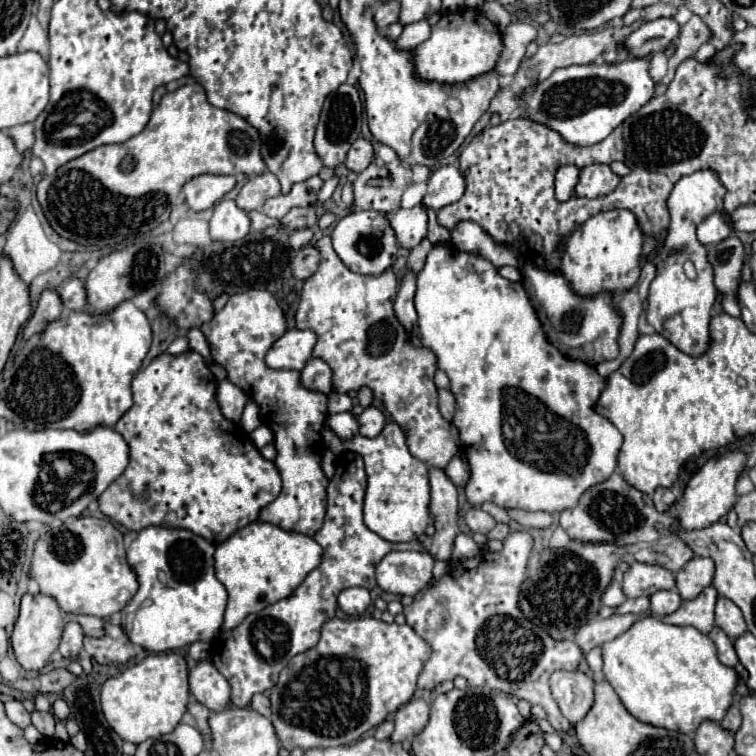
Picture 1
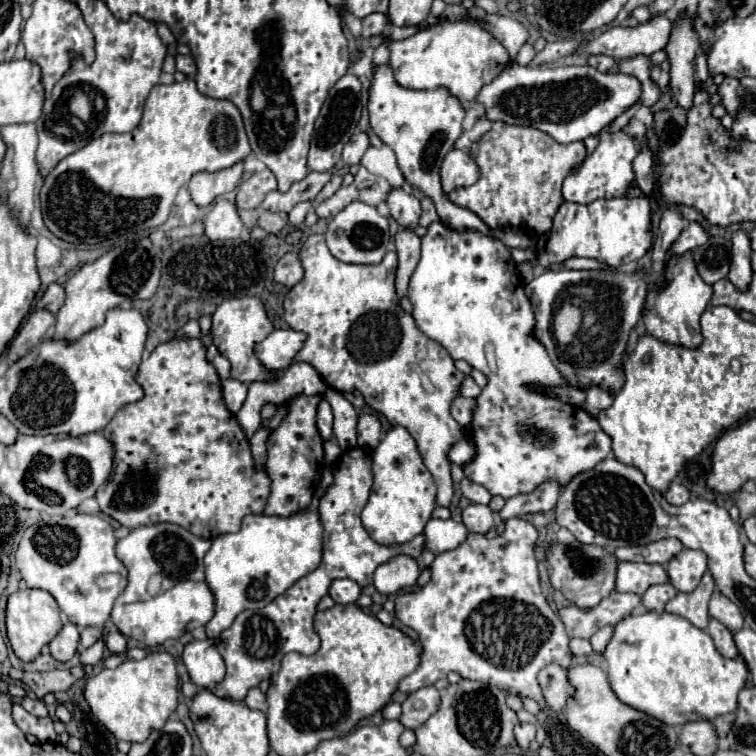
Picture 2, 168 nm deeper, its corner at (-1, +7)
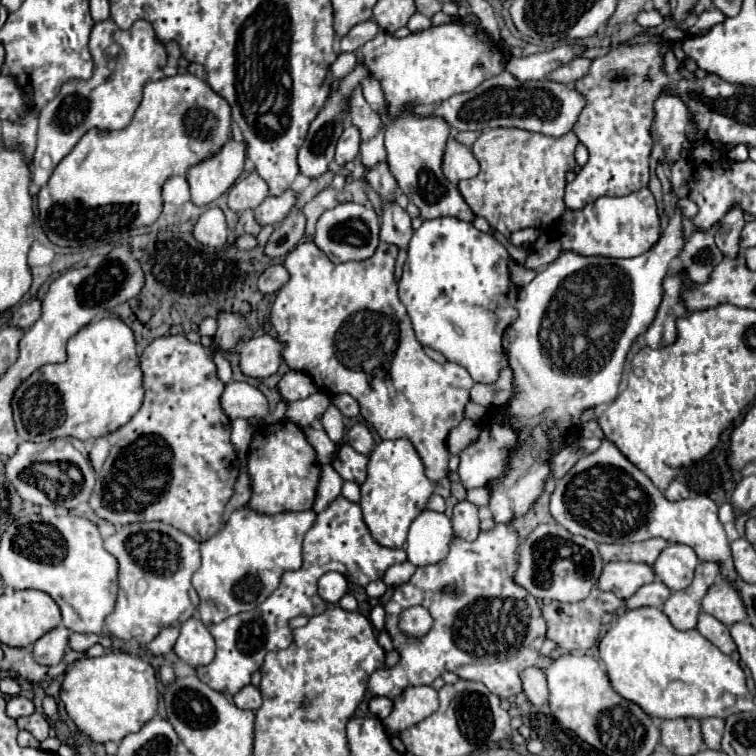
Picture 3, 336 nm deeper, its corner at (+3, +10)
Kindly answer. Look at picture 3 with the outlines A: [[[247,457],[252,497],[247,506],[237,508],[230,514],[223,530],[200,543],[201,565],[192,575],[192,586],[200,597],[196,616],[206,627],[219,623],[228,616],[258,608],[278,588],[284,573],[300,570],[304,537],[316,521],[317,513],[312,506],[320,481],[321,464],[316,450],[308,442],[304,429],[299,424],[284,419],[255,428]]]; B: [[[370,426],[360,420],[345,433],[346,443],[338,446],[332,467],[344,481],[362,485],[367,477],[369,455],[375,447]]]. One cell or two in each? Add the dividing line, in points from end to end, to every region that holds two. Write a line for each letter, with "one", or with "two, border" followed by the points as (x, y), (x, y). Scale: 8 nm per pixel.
A: two, border (248, 505), (253, 510), (268, 514), (287, 510), (311, 509)
B: two, border (346, 443), (357, 451), (368, 456)

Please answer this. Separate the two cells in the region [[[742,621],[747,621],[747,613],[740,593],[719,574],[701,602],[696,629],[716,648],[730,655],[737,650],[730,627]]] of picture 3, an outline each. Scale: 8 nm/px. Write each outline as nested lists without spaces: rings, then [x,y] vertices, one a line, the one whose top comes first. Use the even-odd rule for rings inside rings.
[[[720,574],[714,584],[708,588],[701,602],[701,611],[714,616],[729,627],[737,622],[747,621],[740,593]]]
[[[701,611],[696,629],[724,654],[730,655],[737,650],[736,643],[730,633],[730,627],[722,624],[714,616]]]

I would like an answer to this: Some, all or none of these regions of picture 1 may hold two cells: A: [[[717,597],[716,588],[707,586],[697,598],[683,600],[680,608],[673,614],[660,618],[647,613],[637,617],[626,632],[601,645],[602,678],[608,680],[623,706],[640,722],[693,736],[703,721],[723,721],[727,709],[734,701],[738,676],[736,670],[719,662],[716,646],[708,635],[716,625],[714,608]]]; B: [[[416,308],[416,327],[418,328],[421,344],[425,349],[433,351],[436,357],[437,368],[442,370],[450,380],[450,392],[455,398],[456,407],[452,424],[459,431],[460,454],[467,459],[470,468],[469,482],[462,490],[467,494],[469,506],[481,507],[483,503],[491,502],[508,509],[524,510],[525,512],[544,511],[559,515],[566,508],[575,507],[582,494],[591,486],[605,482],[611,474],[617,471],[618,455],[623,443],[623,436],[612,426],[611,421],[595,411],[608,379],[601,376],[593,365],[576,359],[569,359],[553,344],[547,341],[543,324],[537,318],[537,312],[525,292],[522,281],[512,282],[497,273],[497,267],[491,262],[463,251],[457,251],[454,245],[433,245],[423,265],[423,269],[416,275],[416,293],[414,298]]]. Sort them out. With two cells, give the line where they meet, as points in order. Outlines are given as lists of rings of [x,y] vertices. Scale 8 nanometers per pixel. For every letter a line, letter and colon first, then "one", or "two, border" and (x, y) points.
A: two, border (661, 618), (663, 621), (677, 625), (692, 625), (707, 635)
B: one

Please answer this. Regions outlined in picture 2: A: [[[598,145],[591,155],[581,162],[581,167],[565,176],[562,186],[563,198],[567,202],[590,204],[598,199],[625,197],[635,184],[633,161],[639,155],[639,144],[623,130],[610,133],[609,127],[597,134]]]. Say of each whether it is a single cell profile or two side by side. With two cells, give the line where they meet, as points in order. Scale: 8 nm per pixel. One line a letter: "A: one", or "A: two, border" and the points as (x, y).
A: one

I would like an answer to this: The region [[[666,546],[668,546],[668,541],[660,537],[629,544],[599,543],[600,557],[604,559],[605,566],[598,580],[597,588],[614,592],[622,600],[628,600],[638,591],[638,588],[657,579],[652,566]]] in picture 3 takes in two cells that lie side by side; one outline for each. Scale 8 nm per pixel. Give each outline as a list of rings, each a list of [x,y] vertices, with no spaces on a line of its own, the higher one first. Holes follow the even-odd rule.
[[[655,537],[629,544],[599,543],[599,552],[605,563],[630,561],[653,566],[666,546],[668,546],[668,541],[664,538]]]
[[[630,561],[607,562],[597,588],[614,592],[616,596],[626,601],[638,591],[638,588],[656,579],[654,569],[648,564]]]

